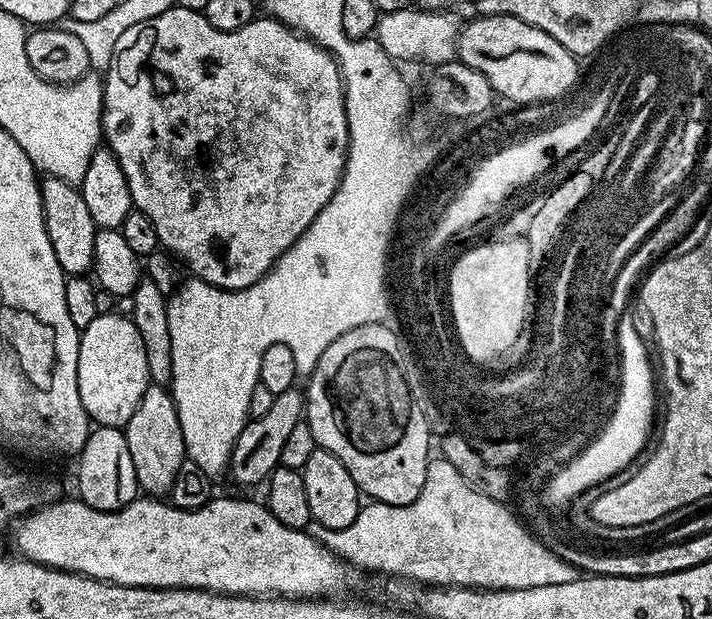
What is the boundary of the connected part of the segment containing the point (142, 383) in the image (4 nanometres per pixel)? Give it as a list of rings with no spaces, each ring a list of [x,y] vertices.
[[[105,311],[94,318],[90,326],[80,333],[78,346],[78,394],[82,398],[82,406],[86,410],[89,421],[99,427],[123,429],[134,418],[134,410],[138,410],[138,402],[142,402],[142,394],[150,383],[146,366],[146,346],[142,346],[142,334],[138,334],[138,326],[127,315],[119,316],[116,312]]]

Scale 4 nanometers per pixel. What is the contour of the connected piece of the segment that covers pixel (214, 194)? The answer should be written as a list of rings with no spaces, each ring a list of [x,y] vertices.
[[[179,6],[167,8],[162,14],[158,14],[158,18],[146,18],[146,22],[138,22],[138,26],[130,26],[130,30],[126,30],[126,34],[122,34],[122,38],[118,38],[118,46],[114,46],[114,58],[103,77],[103,82],[104,119],[102,121],[102,136],[106,141],[107,148],[118,158],[118,166],[122,166],[122,174],[126,174],[126,186],[130,186],[132,206],[142,210],[142,214],[146,214],[146,218],[150,218],[150,222],[154,222],[154,231],[157,232],[160,239],[160,248],[175,257],[177,261],[183,262],[185,260],[188,263],[189,270],[192,271],[189,273],[197,280],[204,280],[208,284],[224,288],[227,292],[237,292],[250,287],[254,282],[258,282],[276,265],[276,259],[307,230],[310,222],[314,222],[314,218],[318,218],[318,214],[324,209],[326,202],[330,202],[330,198],[338,190],[348,157],[348,123],[346,122],[346,106],[344,105],[344,82],[340,79],[340,68],[336,65],[335,58],[327,50],[312,43],[308,37],[295,32],[293,28],[287,28],[280,20],[257,18],[238,30],[223,32],[222,30],[214,30],[214,26],[210,26],[210,22],[205,18],[203,12],[195,12]]]

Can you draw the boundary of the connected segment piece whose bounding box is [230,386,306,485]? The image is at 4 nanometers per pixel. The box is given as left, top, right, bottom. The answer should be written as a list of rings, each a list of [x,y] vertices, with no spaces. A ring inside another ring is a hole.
[[[293,386],[282,394],[272,397],[272,405],[262,418],[249,419],[244,425],[242,434],[238,434],[236,445],[232,451],[230,473],[240,484],[263,485],[275,468],[281,467],[282,450],[286,446],[286,438],[294,434],[294,426],[302,422],[306,412],[306,396],[299,387]]]

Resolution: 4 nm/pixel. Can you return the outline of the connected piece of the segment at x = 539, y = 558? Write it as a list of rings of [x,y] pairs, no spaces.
[[[442,458],[429,459],[428,469],[426,470],[426,482],[422,482],[422,490],[418,494],[418,498],[414,498],[414,502],[409,504],[382,504],[379,502],[368,502],[363,505],[358,514],[358,518],[354,518],[354,522],[350,522],[350,526],[346,526],[337,532],[329,532],[326,526],[318,523],[311,525],[310,531],[317,540],[323,540],[325,546],[330,551],[336,553],[341,560],[347,560],[348,563],[359,566],[365,573],[368,572],[385,572],[388,578],[403,578],[425,586],[459,586],[462,588],[486,588],[495,590],[498,588],[529,588],[530,586],[550,586],[551,584],[561,584],[562,582],[570,582],[577,579],[578,569],[573,564],[568,564],[547,549],[542,542],[536,539],[527,527],[518,519],[517,513],[508,509],[507,503],[490,498],[486,494],[482,494],[478,489],[473,488],[471,484],[466,482],[466,478],[462,478],[462,474],[458,474],[458,470],[454,470],[454,466],[450,466],[450,462],[446,462]]]

